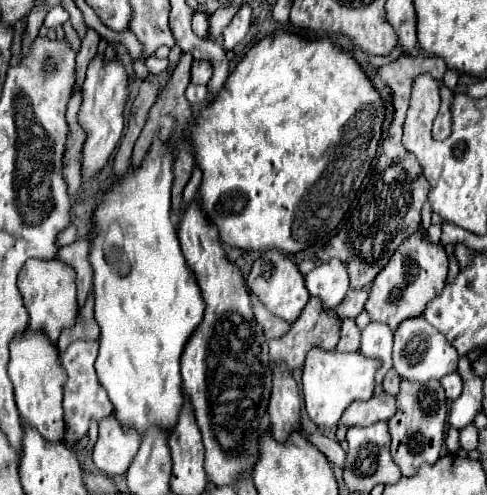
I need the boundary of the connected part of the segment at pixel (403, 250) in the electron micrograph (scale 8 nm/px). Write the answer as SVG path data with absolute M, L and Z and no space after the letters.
M420 232L420 236L410 236L408 240L404 240L404 244L400 244L388 266L372 282L368 300L364 304L366 312L370 314L370 320L382 322L394 332L402 320L422 316L428 300L434 300L440 294L440 288L444 288L446 274L448 256L444 248L440 244L428 244L424 232Z

